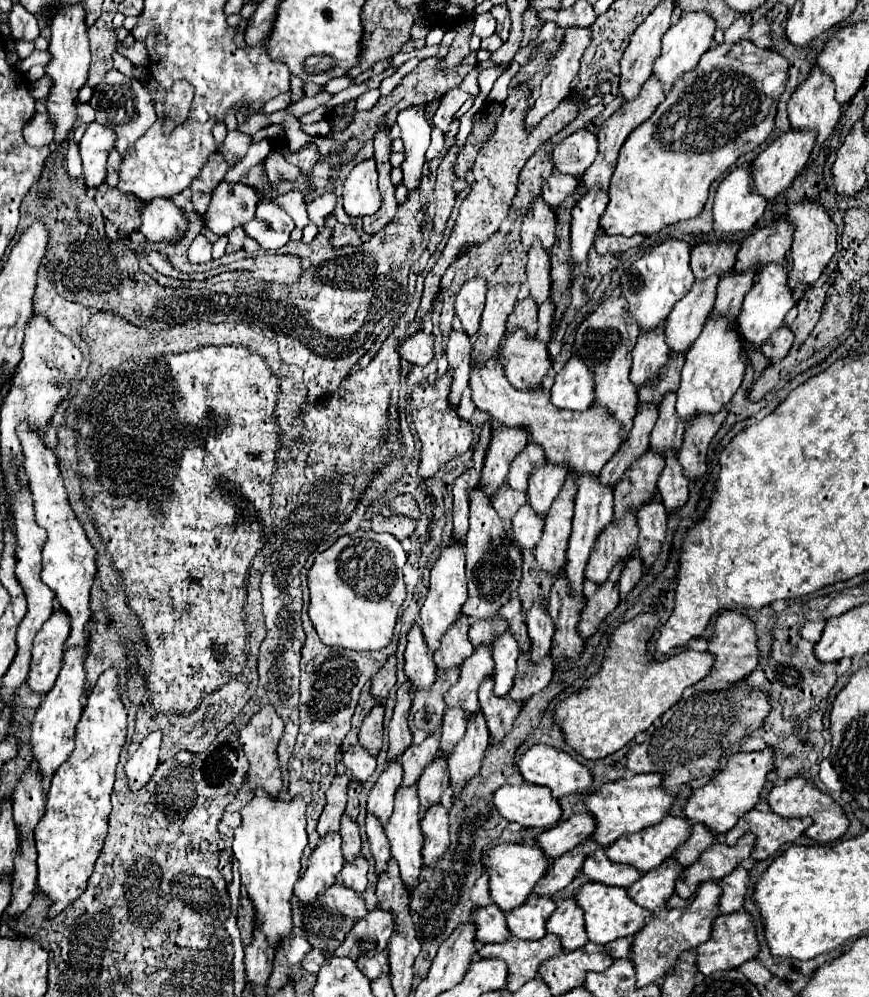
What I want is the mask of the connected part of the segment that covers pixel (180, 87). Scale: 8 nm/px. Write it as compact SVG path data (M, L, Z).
M185 81L173 83L173 87L165 93L165 99L163 99L163 115L165 115L163 135L169 135L173 131L173 127L181 125L187 119L191 99L193 99L193 85L185 83Z

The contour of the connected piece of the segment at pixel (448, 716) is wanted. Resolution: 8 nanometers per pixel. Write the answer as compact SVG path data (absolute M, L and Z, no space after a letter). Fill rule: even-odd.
M447 707L443 715L443 727L441 727L441 751L449 755L457 741L463 737L467 725L467 713L461 707Z

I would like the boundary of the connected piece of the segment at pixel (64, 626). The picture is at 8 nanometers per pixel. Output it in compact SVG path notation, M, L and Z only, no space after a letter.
M57 609L33 639L33 659L27 685L37 695L49 693L59 675L63 665L63 643L69 637L69 623L71 619L67 619L67 613Z

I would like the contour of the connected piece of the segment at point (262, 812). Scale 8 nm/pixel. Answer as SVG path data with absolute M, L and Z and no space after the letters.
M259 787L253 789L253 799L247 803L247 807L239 811L241 825L235 829L233 853L241 863L241 883L247 887L249 899L257 911L257 919L263 919L261 929L273 947L279 947L281 937L289 935L293 927L289 899L293 897L293 885L301 871L301 855L307 847L305 809L307 803L301 797L269 795Z

